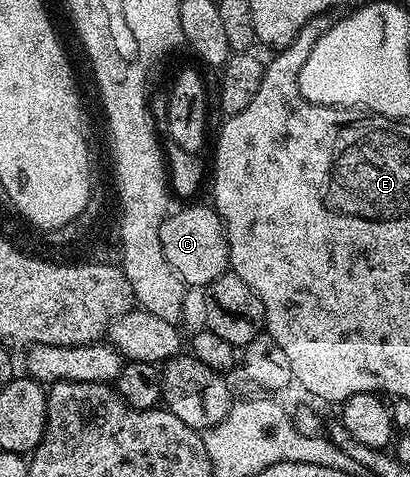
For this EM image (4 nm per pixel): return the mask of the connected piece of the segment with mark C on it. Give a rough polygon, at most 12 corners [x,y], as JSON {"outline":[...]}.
{"outline":[[214,206],[175,209],[163,222],[165,261],[188,288],[228,270]]}

